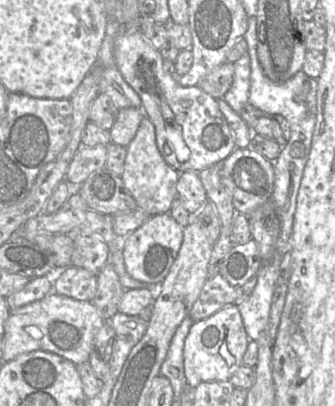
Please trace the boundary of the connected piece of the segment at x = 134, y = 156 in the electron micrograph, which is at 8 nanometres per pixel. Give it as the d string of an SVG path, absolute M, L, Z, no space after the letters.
M144 116L136 136L127 147L122 181L138 205L138 210L148 216L169 213L173 201L177 198L179 171L168 165L163 159L156 143L155 127Z

